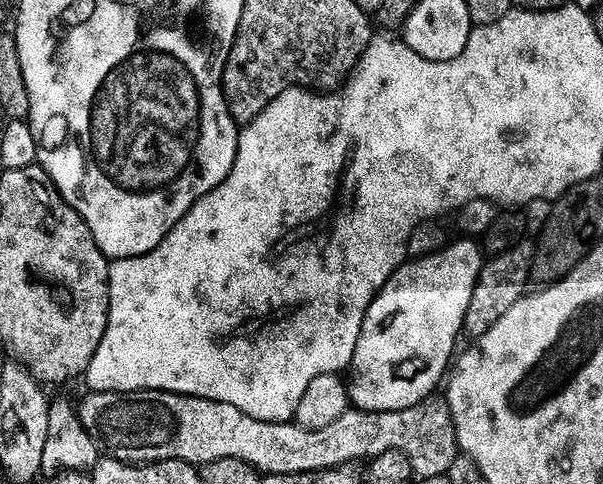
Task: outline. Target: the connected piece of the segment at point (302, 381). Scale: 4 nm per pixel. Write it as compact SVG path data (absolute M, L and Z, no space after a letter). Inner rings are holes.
M386 36L375 37L339 94L314 98L313 89L310 88L285 90L281 98L277 98L255 122L249 123L243 129L246 131L239 142L237 139L229 176L211 194L201 198L186 213L182 223L156 249L139 258L117 259L111 265L110 295L114 298L114 312L111 316L114 317L114 323L107 328L110 338L104 336L89 370L84 375L84 382L91 386L91 391L98 394L162 391L202 397L204 400L230 404L258 421L293 423L312 382L325 374L341 375L342 369L345 366L347 369L353 363L368 308L378 293L386 289L390 277L403 265L398 258L386 258L386 250L370 250L370 254L366 254L366 246L386 246L386 242L374 242L374 238L366 238L366 234L358 238L358 234L354 234L354 226L346 222L346 218L354 218L354 210L358 210L358 206L354 206L354 194L346 190L346 174L350 174L350 166L354 166L354 154L362 154L362 150L370 154L370 146L398 146L396 104L404 102L404 80L386 80L386 72L392 70L386 66L390 41ZM362 134L366 134L370 142L362 142Z

